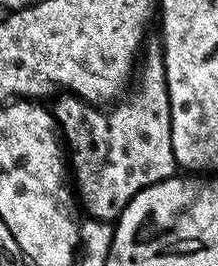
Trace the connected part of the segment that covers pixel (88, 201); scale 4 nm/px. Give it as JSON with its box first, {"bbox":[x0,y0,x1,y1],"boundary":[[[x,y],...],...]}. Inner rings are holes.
{"bbox":[51,71,178,221],"boundary":[[[164,71],[143,77],[130,100],[122,99],[108,110],[72,94],[58,95],[56,100],[57,105],[51,108],[53,119],[59,125],[75,196],[86,217],[116,221],[139,190],[178,171],[171,146],[171,106]]]}

